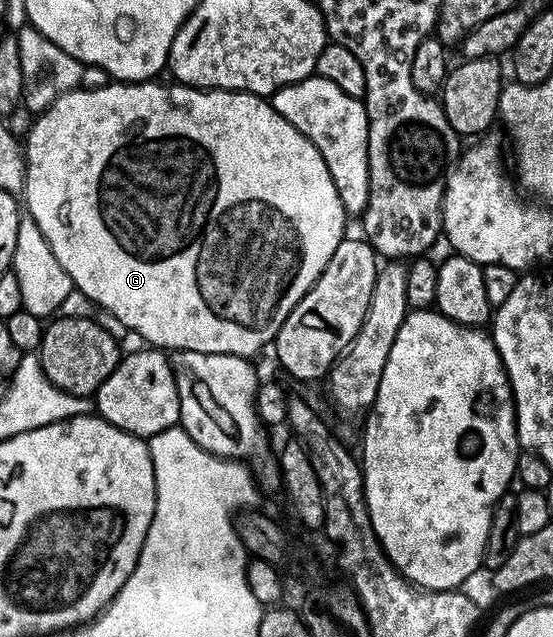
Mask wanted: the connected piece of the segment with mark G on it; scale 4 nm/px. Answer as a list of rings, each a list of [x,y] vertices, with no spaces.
[[[151,79],[111,83],[99,89],[79,87],[60,95],[56,103],[35,116],[34,126],[24,136],[25,212],[39,225],[56,260],[71,276],[73,288],[116,315],[131,334],[139,333],[147,346],[163,351],[183,349],[253,358],[253,353],[273,342],[292,307],[304,299],[324,267],[328,267],[328,259],[332,259],[336,247],[344,240],[348,215],[340,203],[340,195],[336,195],[336,183],[332,183],[332,175],[328,175],[320,151],[316,151],[311,141],[300,135],[280,111],[272,108],[267,98],[254,93],[238,93],[234,89],[196,89],[181,83],[170,83],[170,86],[158,83]]]

